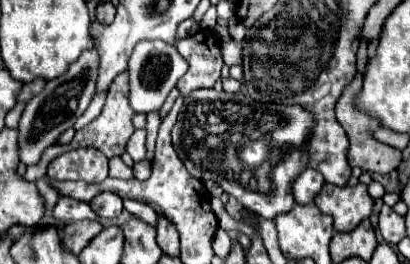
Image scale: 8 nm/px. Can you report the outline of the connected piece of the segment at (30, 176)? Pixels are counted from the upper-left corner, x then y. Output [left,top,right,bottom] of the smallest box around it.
[25,148,51,182]

